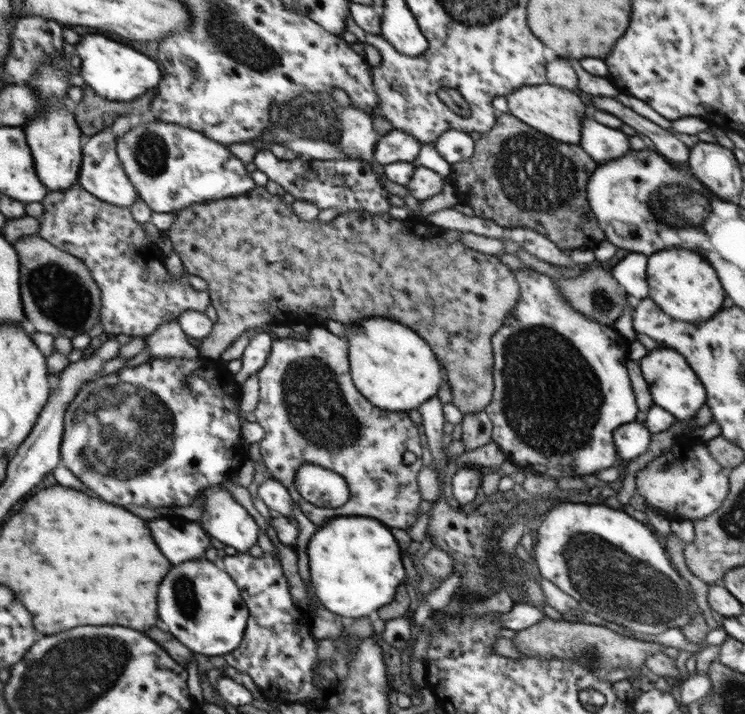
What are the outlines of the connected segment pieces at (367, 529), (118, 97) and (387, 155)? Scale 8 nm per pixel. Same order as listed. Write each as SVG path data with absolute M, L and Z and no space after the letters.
M336 518L336 520L327 522L332 522L332 524L312 534L306 546L310 580L316 589L315 595L326 610L341 616L347 622L348 618L368 617L374 610L382 608L394 598L398 584L406 576L400 550L398 550L398 542L394 540L392 532L384 526L384 523L380 524L380 521L373 518Z
M88 34L82 36L74 47L81 60L79 69L84 81L98 95L109 101L134 100L154 86L159 86L163 77L158 65L159 61L154 61L150 56L116 39Z
M393 129L382 136L376 146L374 157L376 163L394 164L394 162L417 162L423 144L412 134L407 134L404 130Z

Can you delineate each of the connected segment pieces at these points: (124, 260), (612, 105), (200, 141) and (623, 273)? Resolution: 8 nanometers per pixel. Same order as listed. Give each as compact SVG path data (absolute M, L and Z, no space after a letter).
M75 184L71 187L70 190L62 190L61 192L49 192L47 197L41 202L42 206L44 206L44 213L38 217L37 219L40 222L40 232L38 232L38 236L50 242L59 248L63 252L78 258L87 268L90 270L92 274L92 278L96 281L98 288L100 288L102 292L102 305L100 305L100 321L98 323L102 324L102 328L104 328L103 332L106 334L113 334L116 337L119 334L126 334L126 336L132 337L144 337L152 334L158 326L162 326L162 324L166 324L166 322L170 322L170 320L178 321L178 316L182 314L182 312L186 312L186 310L194 310L196 312L206 312L206 308L208 304L211 303L211 298L209 293L206 291L196 290L188 281L189 273L185 272L182 275L178 275L176 279L170 275L170 271L166 269L167 256L162 254L160 251L160 247L158 247L157 242L154 242L148 237L148 234L144 231L143 224L136 222L136 220L132 217L132 213L130 213L130 208L128 207L120 207L116 205L112 205L108 202L102 201L102 199L96 198L84 190L84 188L80 187L80 184Z
M593 96L592 102L594 102L594 107L591 107L591 109L610 112L610 114L620 118L622 123L626 123L628 126L636 128L638 132L642 132L644 136L648 136L648 138L654 142L654 146L658 146L658 152L660 152L662 156L666 156L673 164L685 167L689 161L690 149L684 145L682 140L678 140L678 138L670 134L668 130L656 126L656 124L648 120L648 118L643 118L634 110L622 105L617 98Z
M150 119L134 122L124 136L117 138L117 156L139 198L154 212L174 213L196 202L238 197L252 191L256 186L250 176L251 173L227 146L216 143L192 128L168 122L152 122Z
M628 254L622 262L614 266L611 274L629 296L642 300L648 296L646 272L646 256Z

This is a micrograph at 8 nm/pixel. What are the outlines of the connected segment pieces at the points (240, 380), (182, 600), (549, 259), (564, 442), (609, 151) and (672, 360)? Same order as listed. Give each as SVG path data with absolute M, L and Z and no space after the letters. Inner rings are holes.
M259 330L245 347L240 357L242 368L233 375L236 386L241 388L243 392L246 389L248 377L258 374L258 371L266 364L272 348L273 338L272 333L265 333L263 330Z
M204 557L172 566L158 588L160 625L186 648L198 654L220 656L242 643L249 618L248 608L234 579Z
M506 228L504 237L517 242L520 249L535 258L554 266L575 266L570 257L564 254L549 238L528 228Z
M522 268L514 274L520 285L520 301L508 312L506 322L491 340L495 387L493 398L485 408L493 424L491 440L496 442L507 460L524 472L542 474L556 482L570 476L584 479L588 474L597 475L606 468L622 469L613 434L619 426L634 421L639 410L626 370L632 342L614 326L592 322L574 310L549 276L532 268Z
M590 114L584 116L582 127L579 145L597 164L621 158L631 150L624 132L596 122Z
M656 348L646 354L642 360L638 361L642 376L648 382L650 395L652 395L653 404L661 406L676 419L688 420L694 418L700 408L704 408L707 400L707 392L698 378L698 375L692 370L684 355L670 348Z

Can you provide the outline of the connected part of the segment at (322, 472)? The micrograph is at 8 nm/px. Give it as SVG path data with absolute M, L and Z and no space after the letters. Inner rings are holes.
M314 463L300 465L295 484L304 500L320 508L342 506L350 496L348 483L341 474Z

